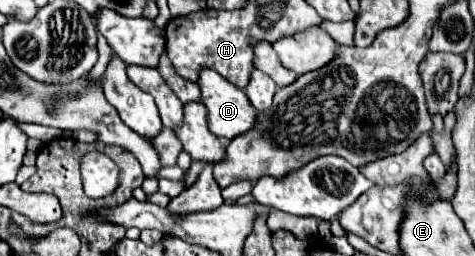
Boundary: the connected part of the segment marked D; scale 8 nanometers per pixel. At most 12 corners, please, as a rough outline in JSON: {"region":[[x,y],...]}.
{"region":[[214,70],[198,86],[210,132],[232,140],[256,120],[244,90]]}

